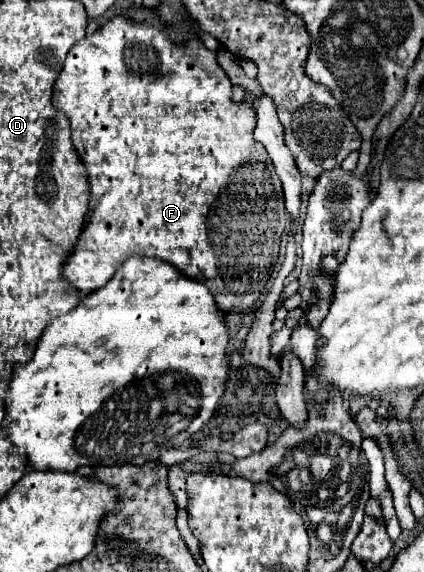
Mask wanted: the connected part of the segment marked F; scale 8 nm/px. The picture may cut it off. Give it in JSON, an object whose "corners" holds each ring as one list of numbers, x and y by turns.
{"corners":[[113,16,107,24,103,24,95,34,85,36,83,40,75,42,71,52,67,54,67,60,63,64,63,70,59,72,59,78,53,86,53,104,61,112,67,114,71,122,73,132,73,146,87,166,89,172,89,184,91,184,91,200,89,200,89,214,87,224,81,232,79,244,75,246,75,252,69,256,67,264,63,266,63,278,69,284,75,284,81,292,85,290,97,290,105,286,111,276,115,274,117,266,125,262,133,252,139,252,143,256,157,256,187,276,193,276,195,280,205,282,205,286,215,296,217,306,229,314,231,310,247,310,255,306,265,290,265,284,271,276,273,266,279,258,279,244,281,236,287,226,287,212,285,212,285,200,283,200,283,188,281,180,271,164,271,158,263,144,255,142,253,128,255,128,255,108,251,102,235,102,231,98,231,82,223,68,217,64,217,54,207,50,199,38,189,38,183,44,175,44,169,38,167,28,159,28,145,22,135,22,127,16]]}

